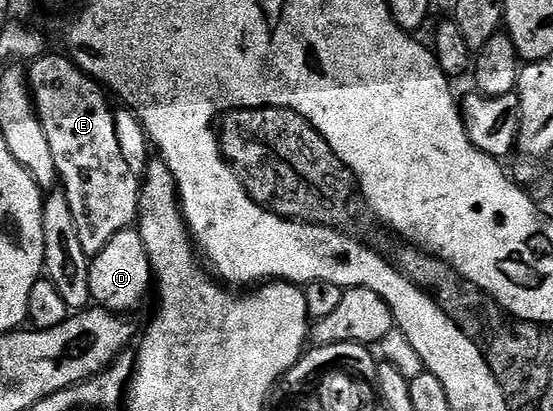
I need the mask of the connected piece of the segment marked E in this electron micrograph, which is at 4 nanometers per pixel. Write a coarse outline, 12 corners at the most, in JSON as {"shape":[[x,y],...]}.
{"shape":[[64,53],[27,72],[82,249],[137,222],[105,88]]}

